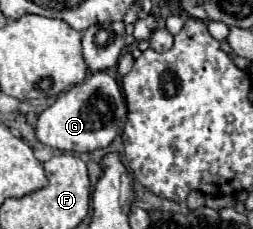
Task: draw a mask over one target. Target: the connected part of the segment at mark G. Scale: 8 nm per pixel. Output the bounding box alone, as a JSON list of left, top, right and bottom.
[36,71,128,153]

